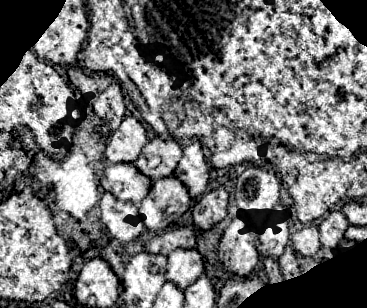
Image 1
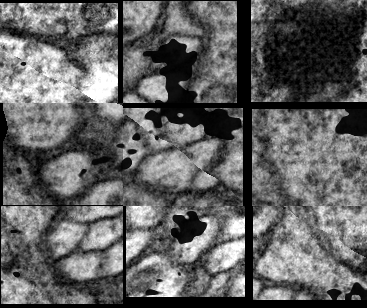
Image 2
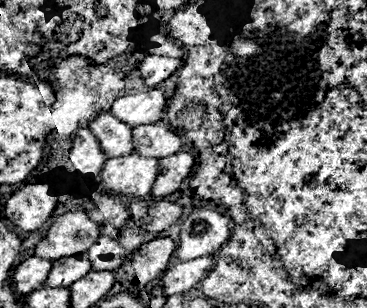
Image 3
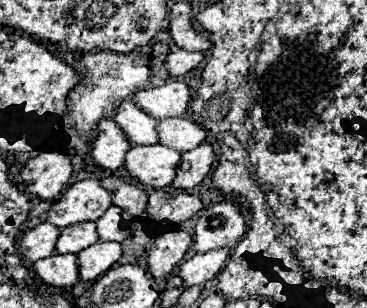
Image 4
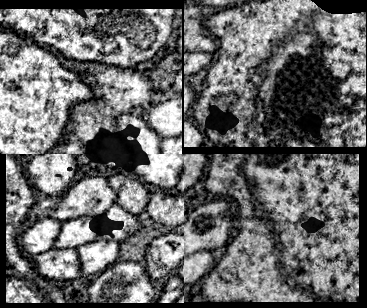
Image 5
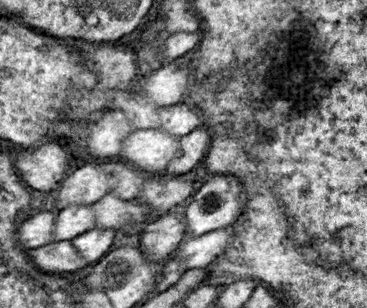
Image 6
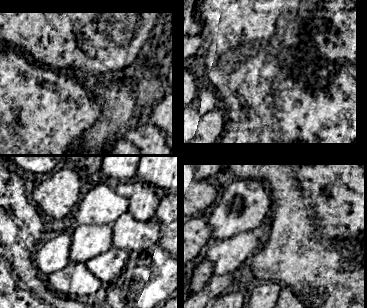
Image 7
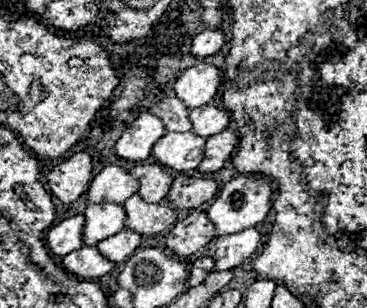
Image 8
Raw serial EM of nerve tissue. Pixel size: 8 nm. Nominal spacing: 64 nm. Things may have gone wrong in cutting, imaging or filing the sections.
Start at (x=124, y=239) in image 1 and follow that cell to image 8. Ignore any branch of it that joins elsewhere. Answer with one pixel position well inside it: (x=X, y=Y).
(x=136, y=144)

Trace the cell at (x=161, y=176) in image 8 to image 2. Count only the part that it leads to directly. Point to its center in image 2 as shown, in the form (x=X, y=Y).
(x=140, y=199)

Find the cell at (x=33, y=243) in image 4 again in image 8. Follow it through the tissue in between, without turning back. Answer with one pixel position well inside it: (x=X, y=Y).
(x=67, y=236)

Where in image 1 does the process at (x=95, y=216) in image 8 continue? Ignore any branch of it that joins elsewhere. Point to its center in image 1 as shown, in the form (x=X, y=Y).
(x=168, y=307)

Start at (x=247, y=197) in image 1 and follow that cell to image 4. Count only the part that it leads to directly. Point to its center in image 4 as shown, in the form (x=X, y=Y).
(x=223, y=224)

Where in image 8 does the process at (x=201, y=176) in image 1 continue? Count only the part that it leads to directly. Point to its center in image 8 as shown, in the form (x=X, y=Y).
(x=220, y=148)

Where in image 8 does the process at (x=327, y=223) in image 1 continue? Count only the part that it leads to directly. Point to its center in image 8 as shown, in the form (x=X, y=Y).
(x=259, y=298)

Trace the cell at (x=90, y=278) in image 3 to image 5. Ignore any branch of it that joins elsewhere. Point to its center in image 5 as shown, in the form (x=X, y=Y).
(x=97, y=256)

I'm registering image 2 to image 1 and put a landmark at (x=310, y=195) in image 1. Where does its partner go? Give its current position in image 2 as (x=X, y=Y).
(x=280, y=259)

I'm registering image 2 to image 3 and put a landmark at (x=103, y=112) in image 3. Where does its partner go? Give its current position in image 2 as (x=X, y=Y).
(x=129, y=90)

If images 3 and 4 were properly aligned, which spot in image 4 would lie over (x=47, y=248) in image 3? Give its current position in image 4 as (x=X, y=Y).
(x=52, y=217)

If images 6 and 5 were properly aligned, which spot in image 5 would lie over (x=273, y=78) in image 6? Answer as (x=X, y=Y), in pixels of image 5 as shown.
(x=286, y=101)

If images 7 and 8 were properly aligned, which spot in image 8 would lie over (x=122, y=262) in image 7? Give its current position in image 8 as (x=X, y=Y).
(x=129, y=245)

